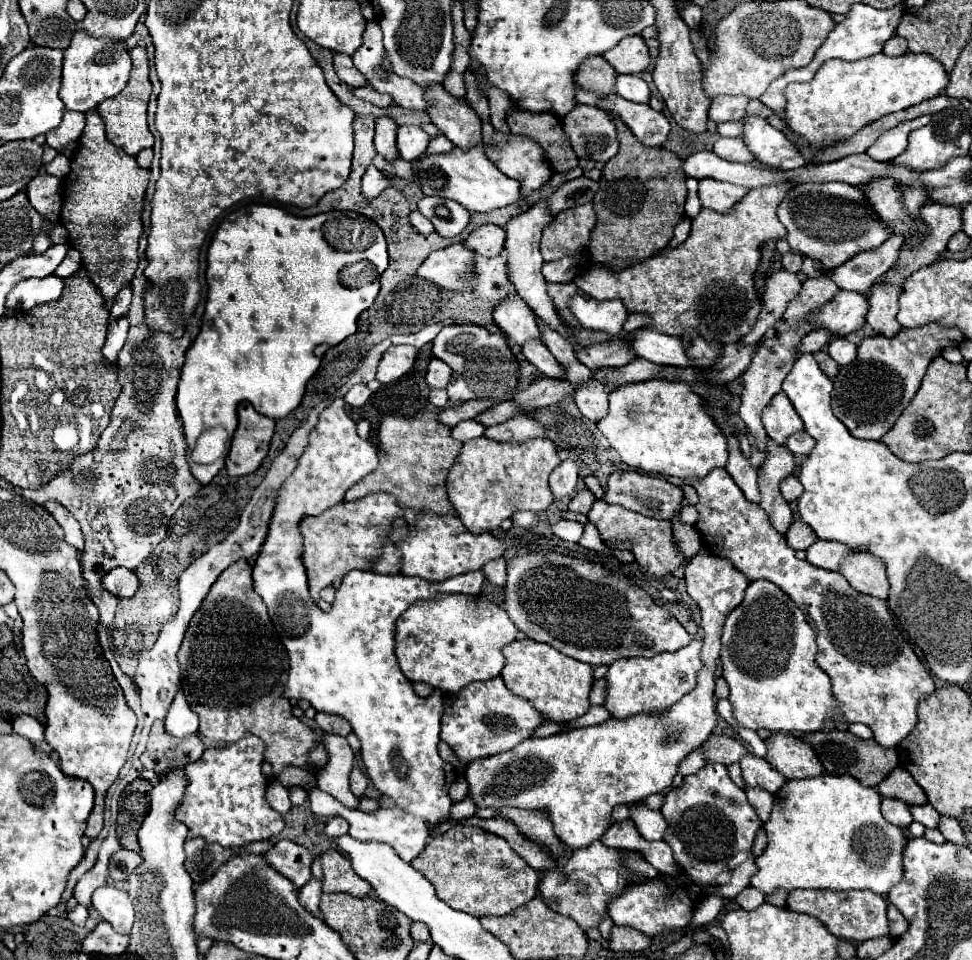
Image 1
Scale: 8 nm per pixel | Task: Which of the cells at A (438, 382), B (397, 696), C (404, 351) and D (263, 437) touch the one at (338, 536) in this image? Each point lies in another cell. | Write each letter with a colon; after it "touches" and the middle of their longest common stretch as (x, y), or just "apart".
A: apart
B: touches (303, 546)
C: apart
D: apart

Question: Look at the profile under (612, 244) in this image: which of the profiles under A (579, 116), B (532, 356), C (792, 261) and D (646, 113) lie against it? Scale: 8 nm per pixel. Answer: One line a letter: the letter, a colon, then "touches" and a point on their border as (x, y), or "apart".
A: touches (617, 139)
B: apart
C: apart
D: touches (632, 132)

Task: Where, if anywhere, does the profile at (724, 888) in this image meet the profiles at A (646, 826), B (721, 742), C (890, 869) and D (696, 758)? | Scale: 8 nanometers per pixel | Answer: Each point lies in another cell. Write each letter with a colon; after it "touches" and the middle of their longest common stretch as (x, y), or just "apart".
A: touches (666, 823)
B: touches (717, 762)
C: touches (754, 874)
D: touches (696, 771)

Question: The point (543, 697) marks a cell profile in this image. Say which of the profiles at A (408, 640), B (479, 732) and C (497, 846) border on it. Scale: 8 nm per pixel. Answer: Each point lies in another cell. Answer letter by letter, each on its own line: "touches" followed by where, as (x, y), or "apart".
A: touches (503, 655)
B: touches (521, 698)
C: apart

